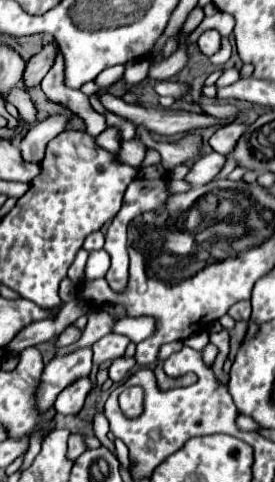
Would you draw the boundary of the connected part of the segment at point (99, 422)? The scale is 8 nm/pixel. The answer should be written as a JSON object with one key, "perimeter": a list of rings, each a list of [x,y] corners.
{"perimeter":[[[103,412],[96,413],[92,422],[95,436],[100,440],[102,445],[107,447],[115,456],[117,456],[114,442],[107,437],[107,434],[110,431],[109,422]]]}

